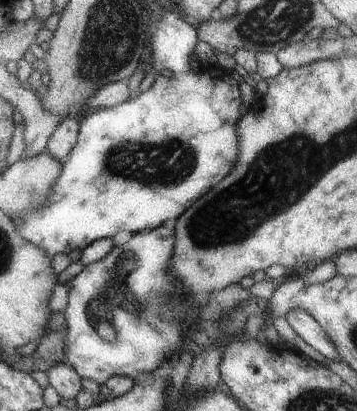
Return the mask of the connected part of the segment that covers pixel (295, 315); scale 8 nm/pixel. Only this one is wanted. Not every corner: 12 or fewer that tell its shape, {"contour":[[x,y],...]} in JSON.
{"contour":[[301,308],[283,316],[292,330],[328,360],[336,349],[316,321]]}

